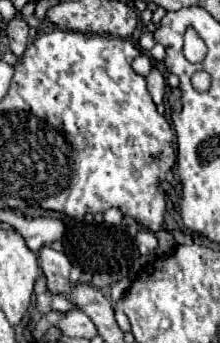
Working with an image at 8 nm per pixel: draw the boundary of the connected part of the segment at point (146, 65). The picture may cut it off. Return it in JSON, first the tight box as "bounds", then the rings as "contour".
{"bounds":[133,54,153,76],"contour":[[[141,54],[137,60],[133,60],[133,70],[139,72],[141,76],[147,76],[153,70],[153,60],[145,54]]]}

